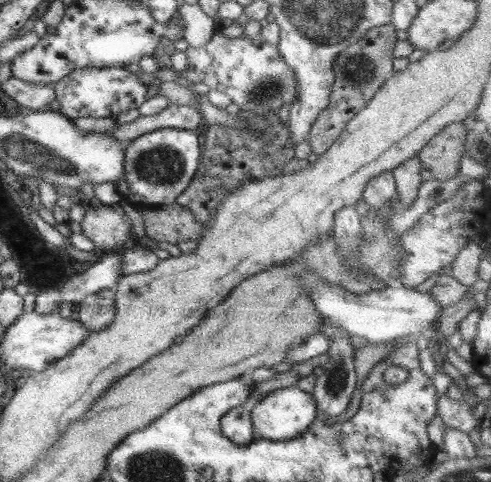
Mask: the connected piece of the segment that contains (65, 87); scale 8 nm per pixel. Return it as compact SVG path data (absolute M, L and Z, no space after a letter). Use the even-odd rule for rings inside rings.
M86 67L74 69L55 84L55 99L60 105L59 112L74 120L85 116L94 118L117 118L122 112L139 108L145 101L148 86L134 73L134 67Z

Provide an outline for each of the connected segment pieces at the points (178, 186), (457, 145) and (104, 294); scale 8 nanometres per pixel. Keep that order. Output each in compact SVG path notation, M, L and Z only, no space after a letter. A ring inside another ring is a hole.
M163 128L132 139L125 147L123 179L115 187L131 206L170 206L190 184L200 160L198 134L192 130Z
M462 122L448 124L435 137L432 137L417 152L423 173L434 179L449 179L457 174L460 158L464 154L468 130Z
M102 289L85 296L80 302L78 321L84 324L88 331L98 332L115 317L115 289Z

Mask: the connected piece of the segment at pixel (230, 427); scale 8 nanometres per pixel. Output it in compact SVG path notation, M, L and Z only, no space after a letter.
M243 404L229 411L218 414L219 425L224 436L234 444L248 445L254 441L254 429L251 421L250 404Z

